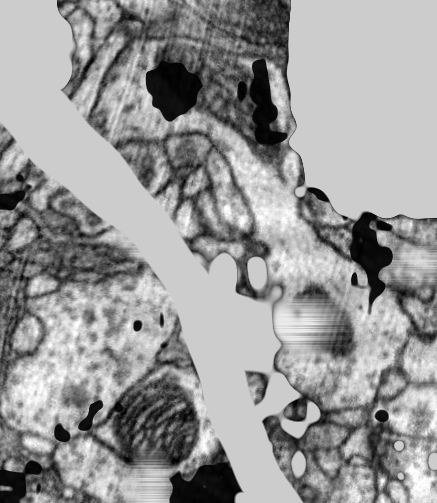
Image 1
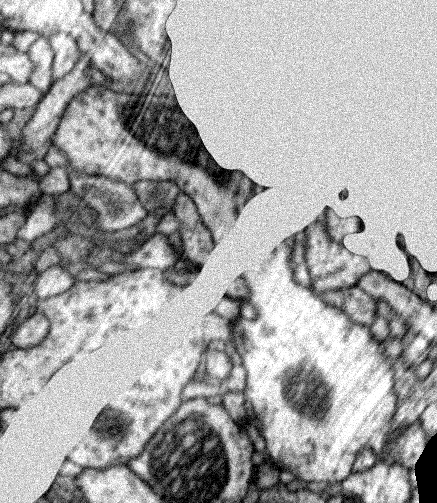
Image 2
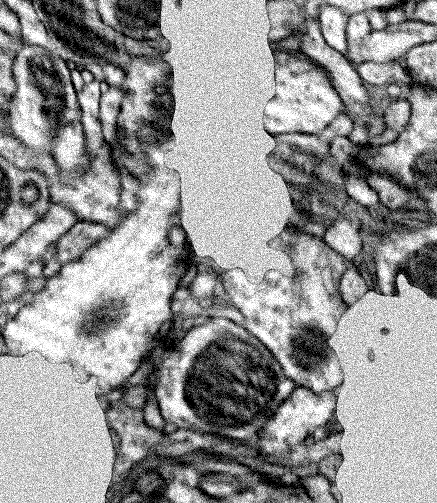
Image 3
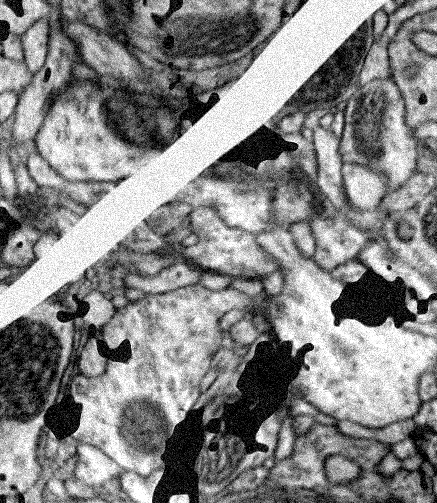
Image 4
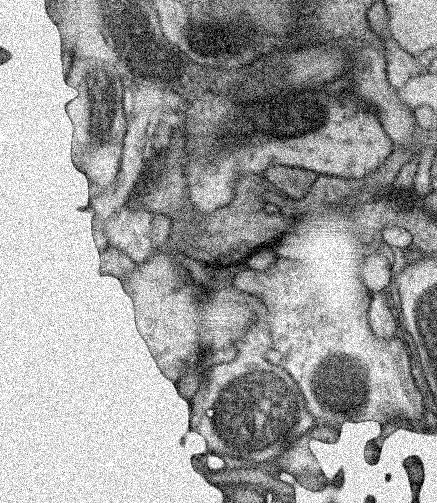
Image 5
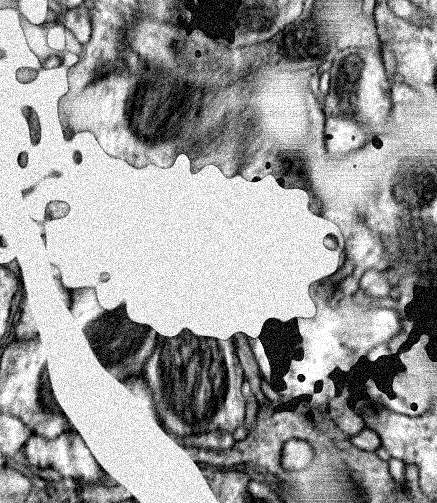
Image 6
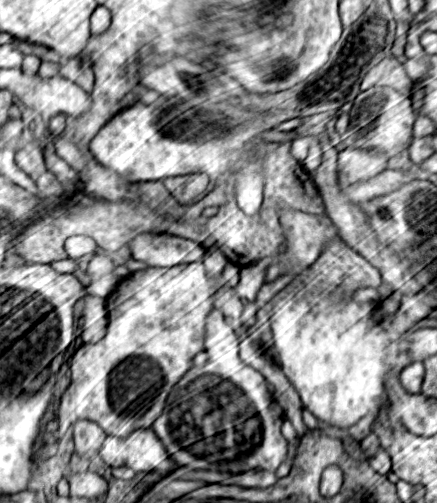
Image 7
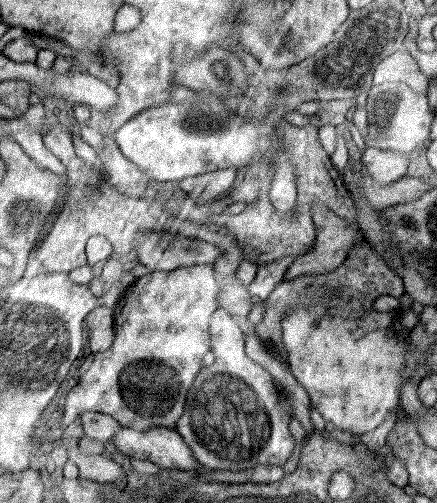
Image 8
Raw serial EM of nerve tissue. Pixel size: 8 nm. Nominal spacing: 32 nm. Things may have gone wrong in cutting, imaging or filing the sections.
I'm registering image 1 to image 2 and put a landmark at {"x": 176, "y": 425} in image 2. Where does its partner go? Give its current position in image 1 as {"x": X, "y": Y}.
{"x": 145, "y": 387}

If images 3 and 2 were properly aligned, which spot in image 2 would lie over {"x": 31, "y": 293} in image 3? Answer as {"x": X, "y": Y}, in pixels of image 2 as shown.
{"x": 390, "y": 359}

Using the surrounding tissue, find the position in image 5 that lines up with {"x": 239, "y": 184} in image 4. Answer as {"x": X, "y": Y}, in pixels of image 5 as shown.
{"x": 212, "y": 163}

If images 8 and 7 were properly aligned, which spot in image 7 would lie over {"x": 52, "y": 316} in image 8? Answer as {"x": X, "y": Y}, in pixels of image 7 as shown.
{"x": 39, "y": 300}

